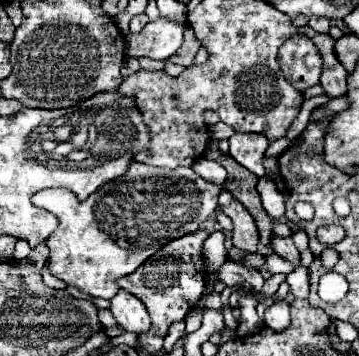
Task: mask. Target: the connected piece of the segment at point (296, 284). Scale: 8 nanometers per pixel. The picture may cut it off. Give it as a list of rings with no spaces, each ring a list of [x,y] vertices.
[[[296,267],[296,271],[288,275],[288,285],[296,299],[308,299],[308,271],[306,271],[306,267]]]

